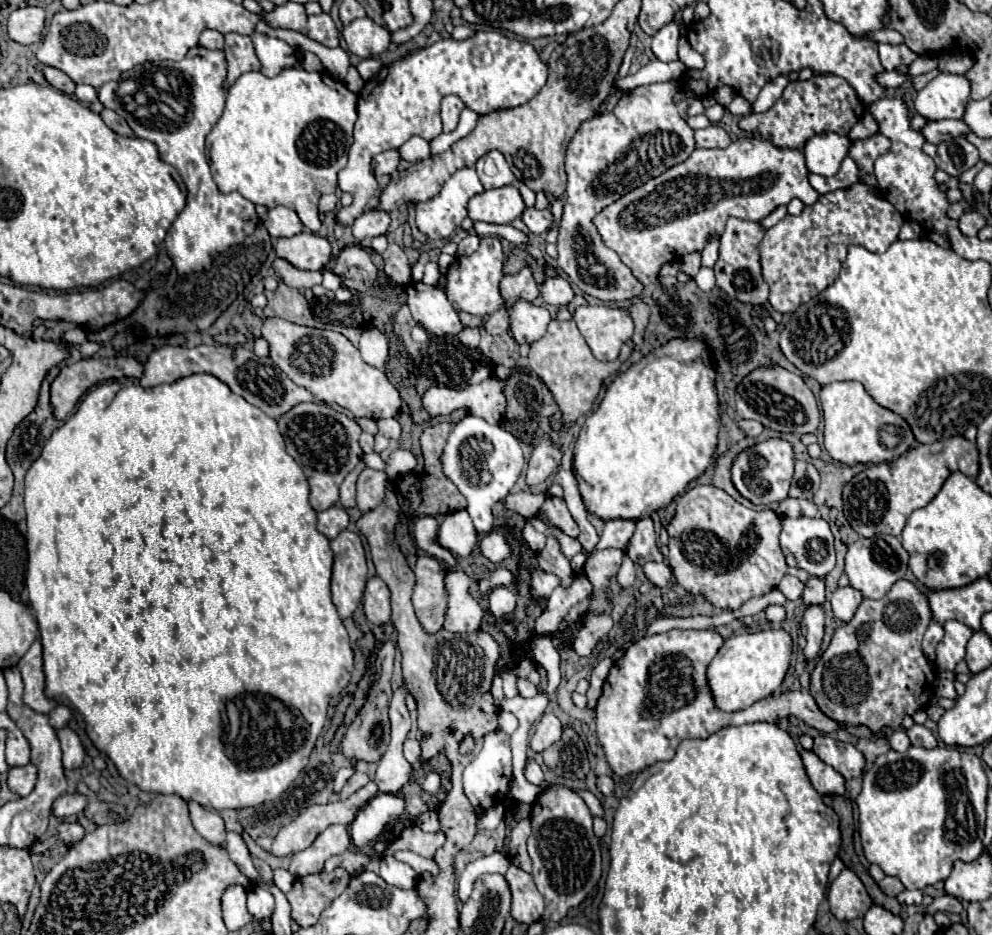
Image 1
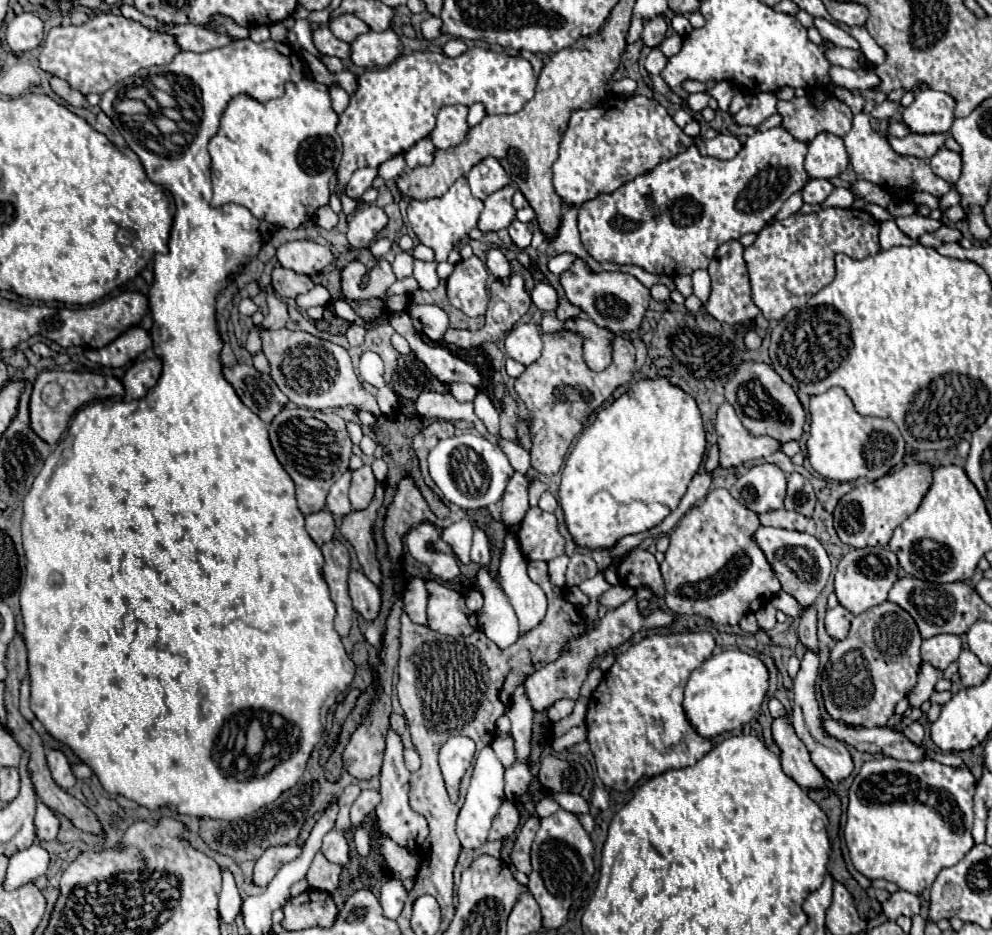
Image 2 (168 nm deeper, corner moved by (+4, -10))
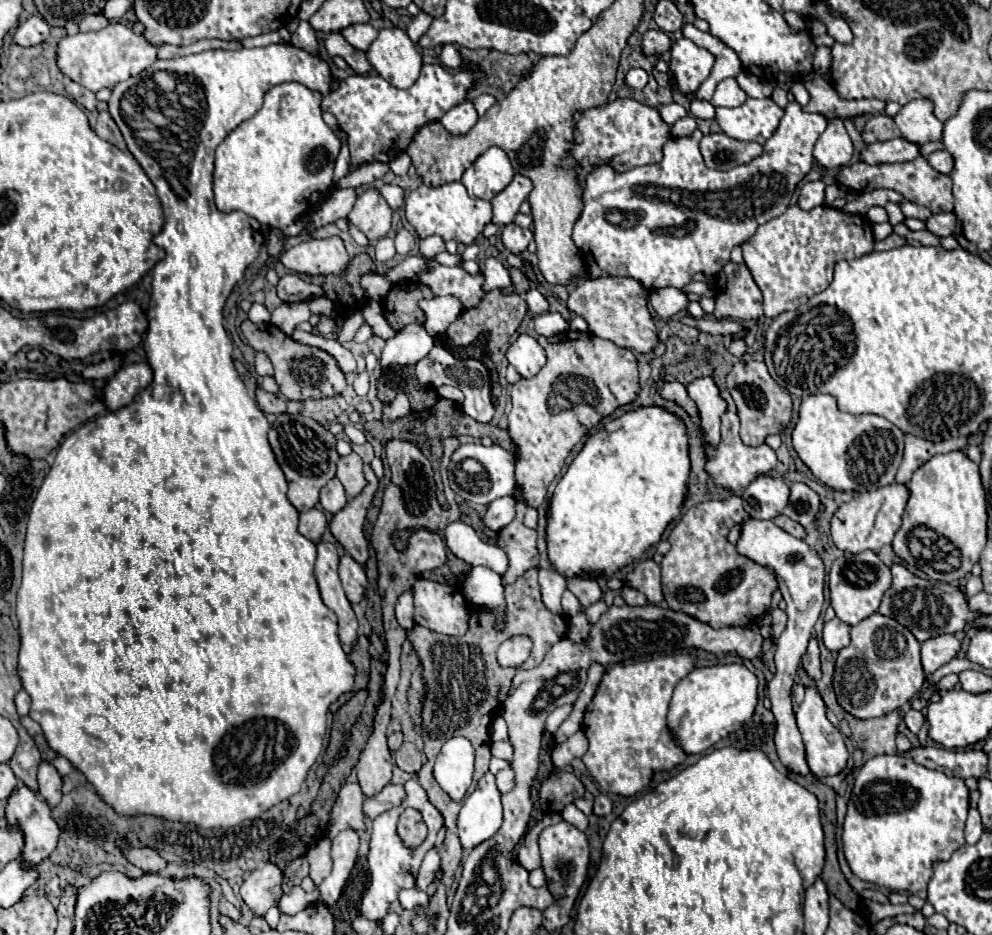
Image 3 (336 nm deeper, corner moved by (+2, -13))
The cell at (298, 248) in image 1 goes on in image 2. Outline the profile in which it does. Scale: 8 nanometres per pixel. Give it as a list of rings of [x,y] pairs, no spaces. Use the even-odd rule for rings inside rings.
[[[299,239],[277,247],[277,261],[285,269],[311,277],[323,271],[333,261],[333,253],[315,241]]]

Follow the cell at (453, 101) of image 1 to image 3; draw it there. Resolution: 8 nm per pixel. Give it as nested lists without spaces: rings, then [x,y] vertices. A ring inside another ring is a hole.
[[[465,100],[461,104],[457,104],[455,108],[451,108],[443,118],[441,124],[451,132],[451,134],[467,134],[475,122],[477,122],[477,110],[473,106],[471,100]]]

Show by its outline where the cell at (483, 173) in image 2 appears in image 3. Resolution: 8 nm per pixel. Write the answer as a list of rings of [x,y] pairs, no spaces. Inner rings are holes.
[[[491,146],[471,164],[471,168],[465,170],[461,184],[467,188],[471,196],[491,200],[511,182],[513,174],[515,170],[507,154],[499,146]]]

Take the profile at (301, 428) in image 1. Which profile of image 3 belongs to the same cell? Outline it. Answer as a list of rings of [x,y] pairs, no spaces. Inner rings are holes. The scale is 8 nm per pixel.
[[[281,414],[271,424],[269,444],[273,448],[273,454],[281,470],[285,472],[287,486],[289,486],[287,498],[299,512],[317,506],[319,490],[323,488],[323,484],[327,484],[327,480],[335,476],[335,466],[339,460],[335,442],[337,438],[325,426],[301,414]]]

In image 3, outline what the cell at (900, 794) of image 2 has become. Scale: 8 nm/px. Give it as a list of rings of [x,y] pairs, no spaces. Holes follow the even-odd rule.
[[[883,754],[883,756],[875,756],[871,760],[867,760],[857,778],[855,778],[855,786],[853,786],[853,796],[849,800],[849,808],[847,808],[847,816],[845,816],[845,824],[843,824],[843,852],[845,852],[845,858],[847,858],[847,864],[849,868],[853,870],[853,874],[865,882],[871,882],[871,884],[877,884],[881,888],[887,888],[887,890],[893,890],[893,892],[911,892],[911,894],[917,894],[919,890],[925,890],[927,888],[927,880],[931,880],[931,868],[933,868],[933,862],[935,860],[947,860],[951,858],[951,854],[965,844],[963,840],[963,828],[965,828],[965,818],[967,818],[967,810],[969,810],[969,790],[965,786],[963,780],[959,778],[949,778],[945,776],[943,772],[937,772],[937,770],[929,770],[921,764],[917,764],[915,760],[911,758],[903,758],[899,754]]]

